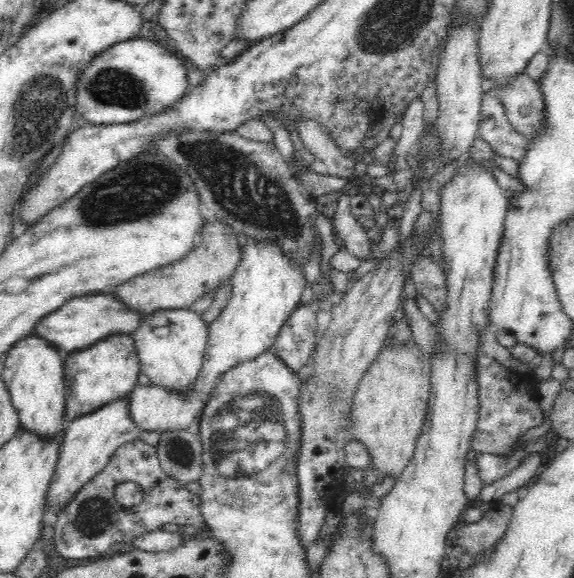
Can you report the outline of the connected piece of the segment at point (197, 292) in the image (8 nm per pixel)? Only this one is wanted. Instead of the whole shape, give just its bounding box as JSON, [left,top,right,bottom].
[107,222,241,314]

